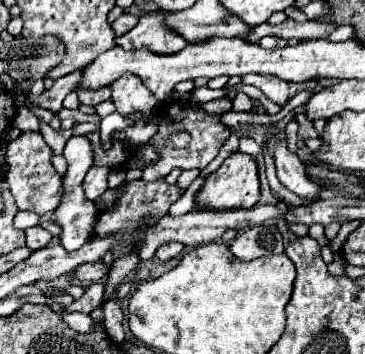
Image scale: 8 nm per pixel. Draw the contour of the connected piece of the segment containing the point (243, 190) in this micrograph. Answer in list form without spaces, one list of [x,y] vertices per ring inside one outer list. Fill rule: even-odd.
[[[233,154],[223,162],[219,170],[205,178],[205,184],[195,194],[195,204],[201,210],[247,210],[253,208],[259,200],[259,178],[257,178],[257,162],[247,154]]]

